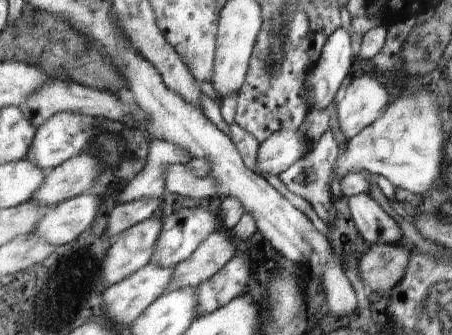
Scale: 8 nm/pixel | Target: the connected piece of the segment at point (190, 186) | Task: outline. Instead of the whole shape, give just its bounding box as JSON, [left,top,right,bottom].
[164,164,216,198]

